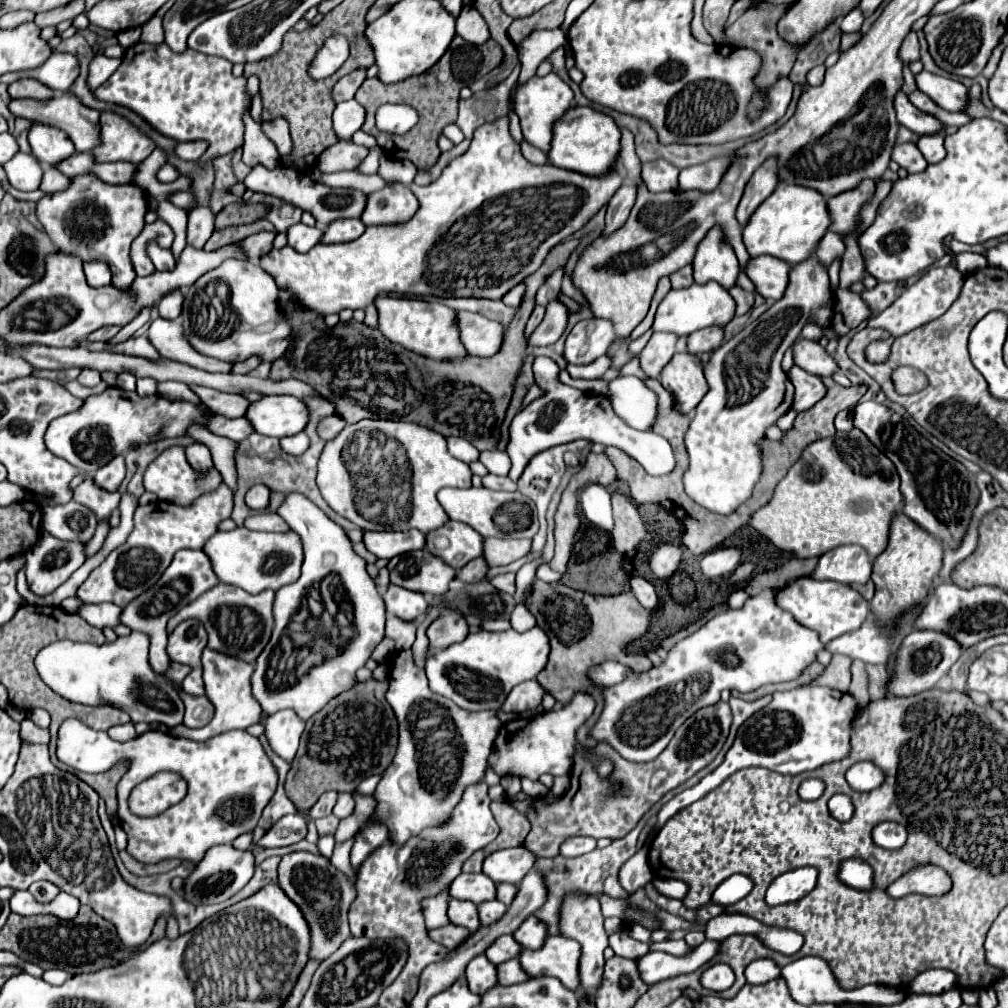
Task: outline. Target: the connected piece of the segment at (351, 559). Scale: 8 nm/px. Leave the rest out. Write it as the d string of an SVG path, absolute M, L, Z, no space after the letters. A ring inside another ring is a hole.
M288 493L282 501L282 505L276 511L288 525L292 531L296 531L302 539L304 545L304 563L302 563L302 573L298 577L298 581L288 583L284 587L280 587L276 591L276 599L274 599L274 631L272 637L268 641L268 645L264 647L264 651L260 653L260 657L256 659L256 669L252 673L252 695L254 699L260 703L262 707L262 715L274 715L280 709L292 709L302 721L308 721L314 713L318 713L332 697L336 697L336 693L342 693L344 689L350 689L356 681L356 671L360 667L364 667L364 663L370 659L372 649L384 639L384 621L386 621L386 609L384 609L384 601L376 591L376 585L372 581L372 577L366 573L366 561L362 557L358 557L352 549L350 539L346 537L344 529L340 525L336 525L332 519L326 517L326 513L314 505L308 497L304 497L302 493ZM336 573L344 585L344 591L348 595L348 599L352 601L354 607L354 637L352 641L344 647L344 651L338 657L332 657L330 661L324 661L316 667L312 667L306 675L302 675L292 687L290 681L278 681L278 673L276 673L276 649L280 643L280 637L284 633L284 629L288 627L288 623L292 621L292 609L294 615L300 609L302 599L306 597L306 585L312 585L314 581L322 581L326 575Z

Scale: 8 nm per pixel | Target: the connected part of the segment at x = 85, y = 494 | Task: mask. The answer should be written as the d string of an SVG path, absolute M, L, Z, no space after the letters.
M88 477L84 483L80 483L76 487L76 503L88 507L100 521L108 521L110 513L114 507L118 507L120 501L120 493L104 493L104 489L96 489L96 485L92 485L92 477Z

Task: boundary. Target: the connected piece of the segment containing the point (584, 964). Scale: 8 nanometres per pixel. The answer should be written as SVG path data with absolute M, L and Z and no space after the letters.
M568 893L560 907L560 935L574 939L582 945L580 955L580 993L584 997L594 997L596 989L600 987L600 975L604 971L604 949L608 947L608 935L604 931L604 917L600 913L600 901L594 895L586 893Z

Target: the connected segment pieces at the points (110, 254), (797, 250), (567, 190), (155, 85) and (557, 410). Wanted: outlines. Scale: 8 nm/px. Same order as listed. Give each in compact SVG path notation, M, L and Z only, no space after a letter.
M78 175L66 191L46 195L38 201L36 215L56 249L76 253L82 261L104 261L112 271L112 285L128 291L136 279L130 245L144 229L146 195L134 185L108 185L94 175Z
M780 181L774 193L750 215L742 229L742 239L750 257L772 255L790 265L796 265L814 255L814 249L824 231L828 231L828 225L830 215L826 209L826 199L820 193Z
M500 117L500 121L476 129L468 151L452 159L436 181L426 187L416 183L410 185L420 201L420 207L410 221L398 225L372 225L366 227L356 241L334 245L318 243L308 253L298 253L288 245L284 249L272 249L258 265L274 277L284 293L290 291L298 303L322 315L340 313L342 309L364 309L382 293L502 299L504 293L542 265L554 245L582 229L610 201L622 181L618 165L612 165L604 175L588 177L554 165L540 167L526 161L508 131L508 117Z
M138 41L136 45L124 51L120 67L112 73L112 77L106 83L102 83L94 91L94 97L104 103L128 107L144 121L148 121L148 125L154 127L158 133L174 141L206 141L210 149L206 149L204 155L196 159L198 167L206 167L206 163L210 161L234 153L244 143L244 115L250 109L250 97L246 93L246 77L244 75L234 77L232 63L222 57L204 55L194 49L174 53L166 43L150 45Z
M536 357L534 377L540 383L540 387L546 389L548 393L542 399L528 405L524 411L520 411L510 423L510 437L508 437L506 453L512 459L512 469L508 473L512 481L520 477L520 473L524 471L524 465L528 465L528 461L534 457L534 453L540 453L540 449L570 443L576 439L620 447L630 457L634 457L650 475L664 475L674 469L674 453L668 441L664 441L664 437L650 433L650 431L638 431L626 425L614 413L612 403L608 401L606 395L588 395L574 387L562 385L558 381L558 367L552 359Z

